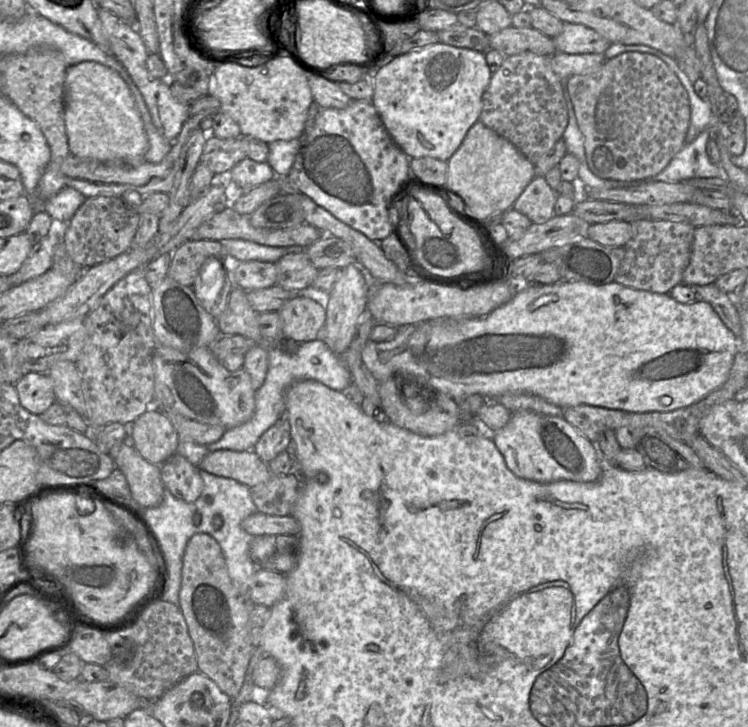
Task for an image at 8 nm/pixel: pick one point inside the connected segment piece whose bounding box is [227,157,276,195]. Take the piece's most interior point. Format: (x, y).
(246, 174)

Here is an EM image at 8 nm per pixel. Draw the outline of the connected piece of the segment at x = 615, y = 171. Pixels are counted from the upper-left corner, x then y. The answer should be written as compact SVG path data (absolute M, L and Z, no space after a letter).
M642 52L621 53L606 60L592 73L569 77L567 91L584 137L587 165L601 179L630 181L657 175L685 145L690 125L689 96L678 77L657 56Z

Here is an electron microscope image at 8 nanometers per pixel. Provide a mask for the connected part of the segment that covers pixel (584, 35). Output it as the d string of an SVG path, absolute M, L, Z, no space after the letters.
M564 23L562 32L552 39L557 52L568 54L604 54L612 44L595 30L577 23Z

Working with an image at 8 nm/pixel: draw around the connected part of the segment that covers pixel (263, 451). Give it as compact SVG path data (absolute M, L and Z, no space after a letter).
M281 418L262 434L253 451L265 462L270 463L279 453L291 447L290 425L286 418Z

